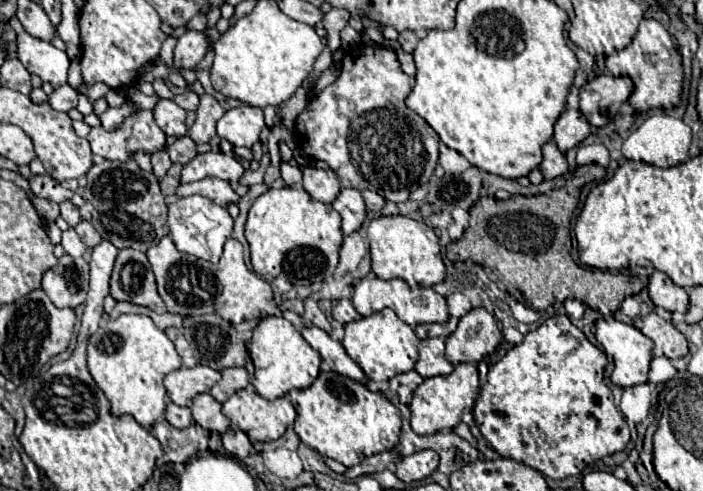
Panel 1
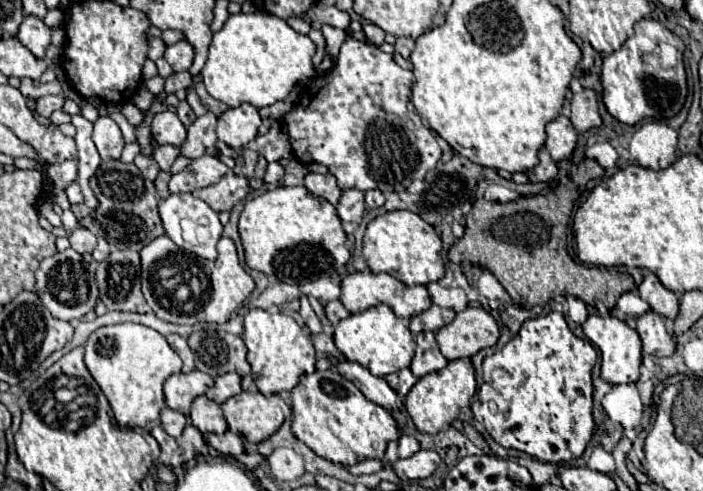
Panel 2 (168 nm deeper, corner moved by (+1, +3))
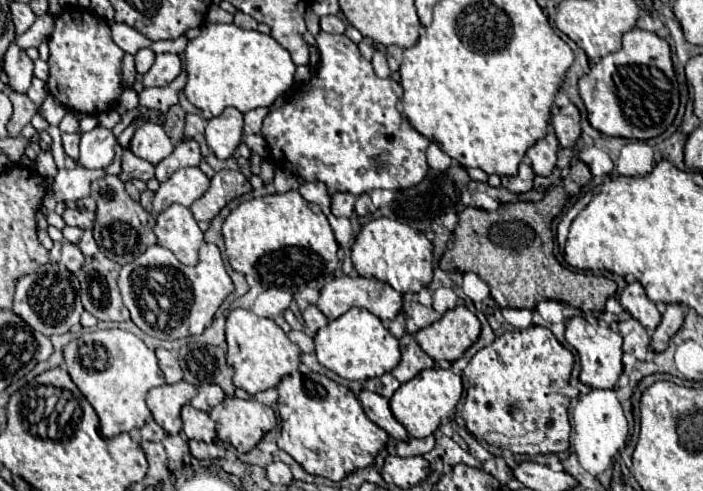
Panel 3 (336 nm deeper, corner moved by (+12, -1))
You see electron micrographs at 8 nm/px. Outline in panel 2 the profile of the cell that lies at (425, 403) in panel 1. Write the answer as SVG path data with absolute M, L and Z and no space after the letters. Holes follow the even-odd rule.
M467 358L451 360L443 370L431 372L417 380L417 384L405 396L405 408L419 432L437 434L439 430L443 430L443 426L457 420L461 408L469 404L475 390L477 390L477 382L475 382L475 368L471 360Z

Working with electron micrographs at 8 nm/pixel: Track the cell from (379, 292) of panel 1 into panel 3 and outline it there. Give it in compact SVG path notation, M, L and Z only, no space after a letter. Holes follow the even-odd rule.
M340 276L334 278L332 282L328 282L322 290L320 290L320 298L316 302L316 306L320 308L320 312L328 318L328 320L336 320L338 316L342 316L344 312L348 312L350 308L358 306L358 308L366 308L370 310L374 316L378 316L382 322L392 320L402 306L402 294L392 290L392 286L388 286L386 282L380 282L376 278L362 278L362 276Z

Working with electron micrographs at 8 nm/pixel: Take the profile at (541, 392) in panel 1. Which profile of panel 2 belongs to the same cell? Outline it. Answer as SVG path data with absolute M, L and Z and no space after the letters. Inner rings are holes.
M549 312L547 316L525 320L519 334L509 344L483 360L483 382L475 402L471 404L473 416L503 448L515 448L551 464L571 462L585 452L587 444L597 432L591 382L591 370L595 362L595 348L571 332L563 314Z

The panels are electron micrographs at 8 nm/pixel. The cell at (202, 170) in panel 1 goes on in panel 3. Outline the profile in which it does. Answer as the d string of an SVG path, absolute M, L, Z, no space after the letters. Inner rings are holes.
M184 168L176 170L154 194L152 200L152 214L160 214L160 210L166 210L172 204L192 206L194 200L198 200L210 186L210 180L206 174L202 174L200 168Z

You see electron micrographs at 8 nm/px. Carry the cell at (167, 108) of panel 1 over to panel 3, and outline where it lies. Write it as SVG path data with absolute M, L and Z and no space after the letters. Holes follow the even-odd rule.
M142 124L136 128L132 140L130 140L130 152L138 158L144 158L146 162L152 162L154 166L164 160L168 154L172 154L174 146L162 126L158 124Z

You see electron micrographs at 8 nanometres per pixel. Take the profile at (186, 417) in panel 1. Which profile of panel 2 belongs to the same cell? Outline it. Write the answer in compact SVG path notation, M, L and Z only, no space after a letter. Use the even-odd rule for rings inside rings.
M165 408L165 410L161 412L161 428L163 428L167 434L171 434L171 436L177 438L177 436L183 432L185 424L187 424L187 416L185 416L185 414L181 414L181 412L177 412L177 410L171 410L171 408Z

